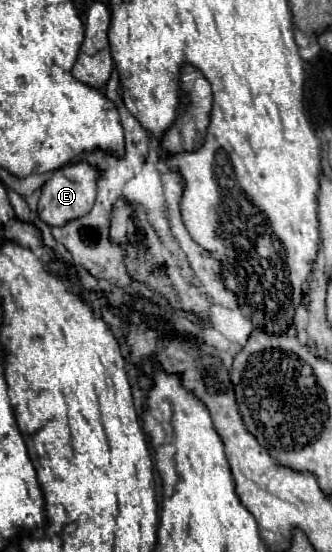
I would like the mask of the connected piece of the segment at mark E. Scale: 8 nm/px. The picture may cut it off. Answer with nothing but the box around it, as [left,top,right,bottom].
[39,161,99,225]

